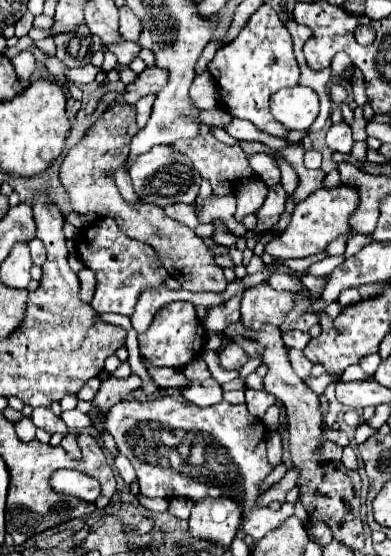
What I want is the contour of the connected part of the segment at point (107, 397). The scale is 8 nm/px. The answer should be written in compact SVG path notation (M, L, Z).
M132 373L128 380L118 380L112 376L112 380L104 380L96 398L92 400L92 410L88 412L92 426L100 432L104 432L104 414L106 410L110 410L114 404L122 402L126 398L128 392L136 390L140 386L140 378L138 375Z

